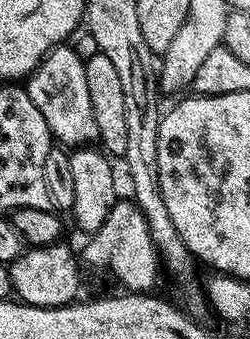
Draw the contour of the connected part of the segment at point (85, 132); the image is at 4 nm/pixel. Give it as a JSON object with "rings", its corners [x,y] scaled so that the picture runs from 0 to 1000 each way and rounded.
{"rings":[[[288,133],[208,142],[104,233],[120,298],[152,310],[152,333],[184,345],[212,413],[272,440],[368,428],[400,407],[392,357],[376,357],[376,307],[360,301],[360,263],[344,251],[336,174]]]}

